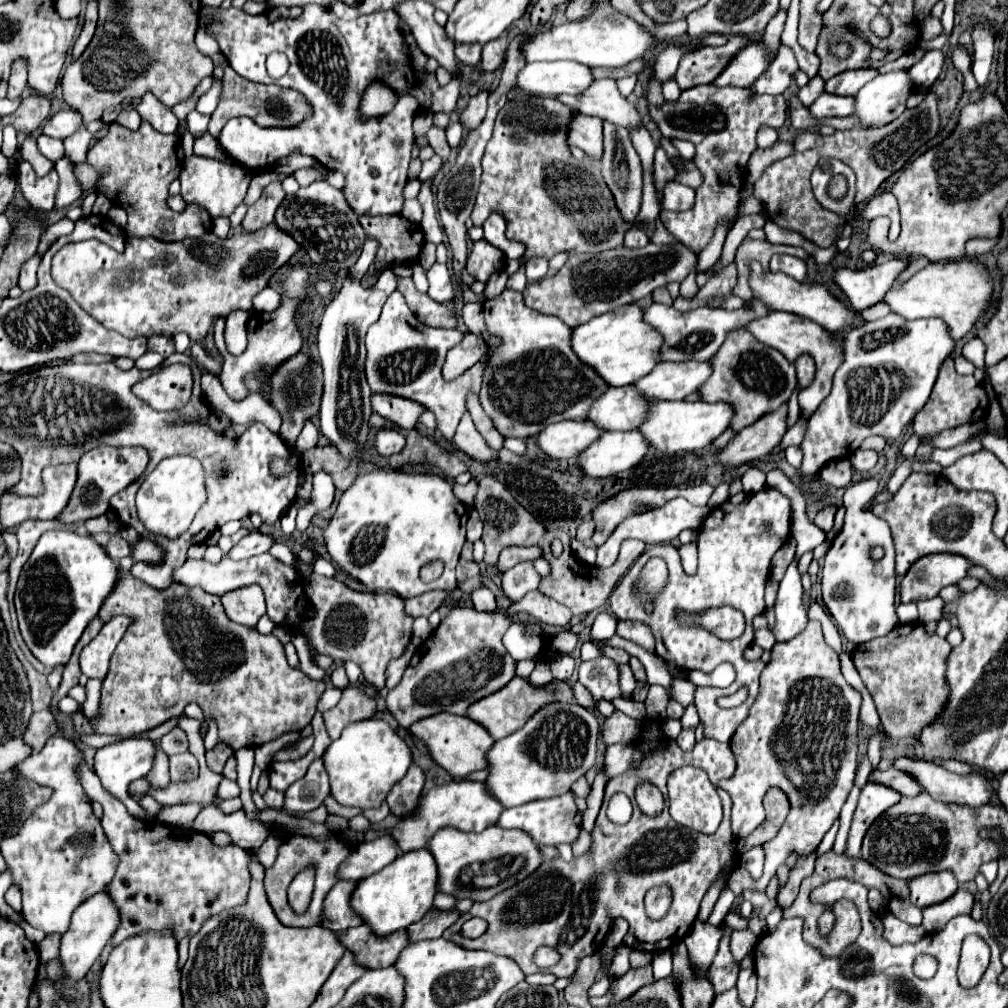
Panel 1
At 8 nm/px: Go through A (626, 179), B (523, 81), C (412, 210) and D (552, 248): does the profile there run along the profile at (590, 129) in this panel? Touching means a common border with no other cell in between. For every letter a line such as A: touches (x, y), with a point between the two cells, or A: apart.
A: touches (603, 141)
B: apart
C: apart
D: touches (569, 129)

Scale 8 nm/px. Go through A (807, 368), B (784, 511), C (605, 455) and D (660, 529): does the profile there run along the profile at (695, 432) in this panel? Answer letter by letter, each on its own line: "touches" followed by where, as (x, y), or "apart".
A: apart
B: apart
C: touches (646, 438)
D: apart

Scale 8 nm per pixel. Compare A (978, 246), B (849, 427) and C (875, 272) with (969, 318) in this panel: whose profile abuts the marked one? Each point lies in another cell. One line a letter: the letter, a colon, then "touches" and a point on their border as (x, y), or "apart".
A: touches (971, 257)
B: touches (925, 317)
C: touches (888, 290)

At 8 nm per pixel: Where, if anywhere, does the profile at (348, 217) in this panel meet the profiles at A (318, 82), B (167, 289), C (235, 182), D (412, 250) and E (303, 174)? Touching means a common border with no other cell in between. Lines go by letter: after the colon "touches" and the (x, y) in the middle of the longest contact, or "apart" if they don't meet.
A: touches (348, 203)
B: touches (288, 234)
C: apart
D: touches (361, 225)
E: touches (310, 183)

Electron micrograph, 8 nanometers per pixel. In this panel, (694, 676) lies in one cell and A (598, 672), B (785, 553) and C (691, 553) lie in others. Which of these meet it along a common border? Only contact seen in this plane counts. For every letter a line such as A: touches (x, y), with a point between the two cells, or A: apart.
A: apart
B: apart
C: apart

